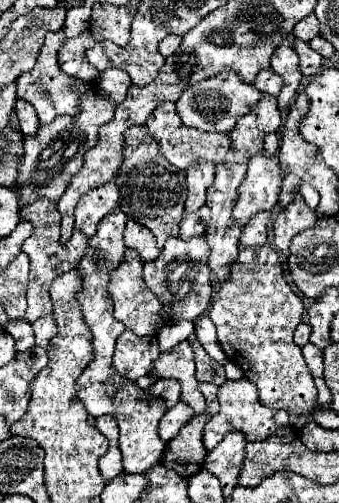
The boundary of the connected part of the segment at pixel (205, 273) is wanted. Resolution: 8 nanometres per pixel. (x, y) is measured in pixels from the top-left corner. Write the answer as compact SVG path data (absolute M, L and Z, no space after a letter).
M205 235L191 237L189 241L183 241L181 237L171 237L167 239L161 255L143 265L143 277L149 291L159 297L159 301L163 303L163 309L169 313L171 319L195 321L209 307L209 301L213 295L211 269L207 265L209 251L211 249L205 241Z

